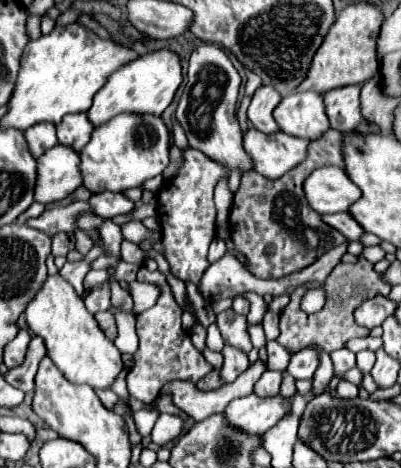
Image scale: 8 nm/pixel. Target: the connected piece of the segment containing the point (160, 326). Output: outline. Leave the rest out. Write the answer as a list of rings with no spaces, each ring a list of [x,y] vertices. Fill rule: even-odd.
[[[145,266],[139,268],[137,280],[149,280],[161,286],[161,296],[157,304],[141,314],[137,314],[137,336],[139,336],[139,350],[135,352],[135,366],[127,374],[127,390],[133,398],[149,404],[157,398],[163,384],[171,380],[189,380],[199,382],[205,374],[209,374],[213,368],[207,364],[203,354],[197,352],[197,348],[191,344],[187,332],[181,328],[181,310],[173,298],[171,286],[167,282],[167,276],[159,270],[149,272]]]

